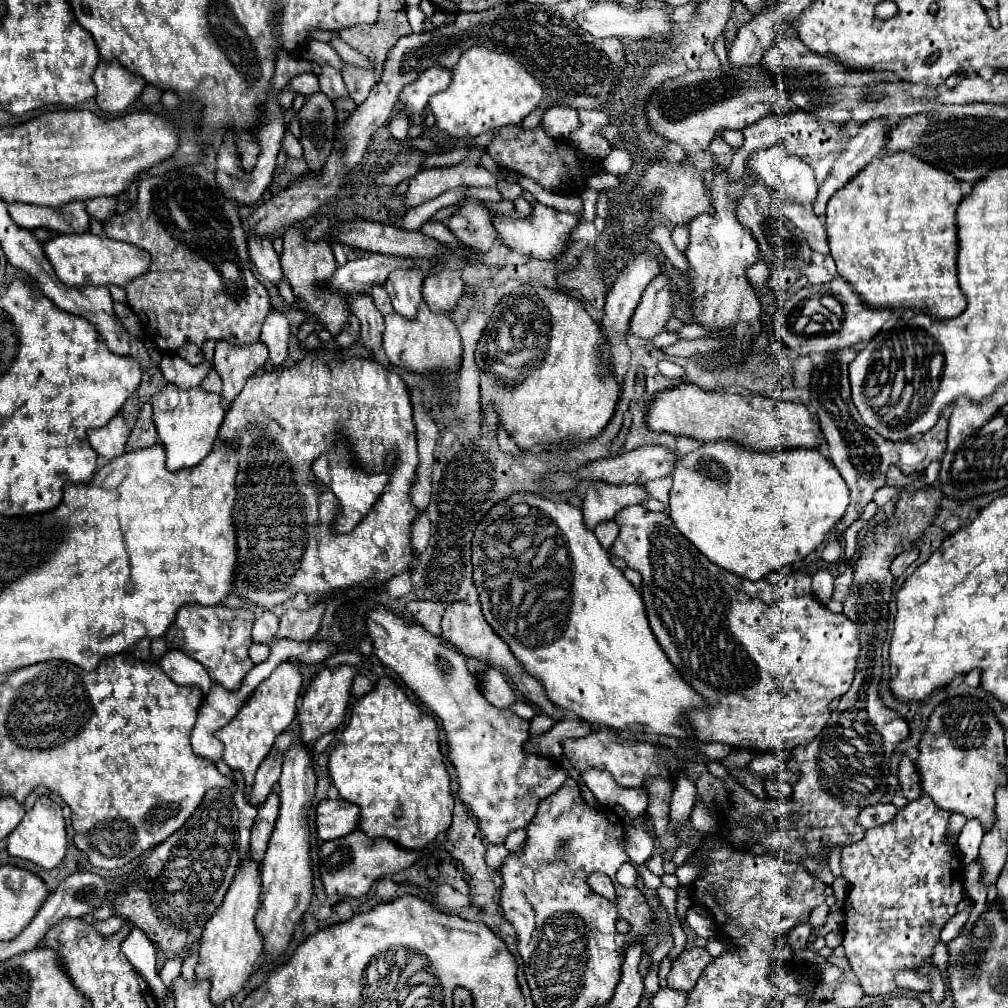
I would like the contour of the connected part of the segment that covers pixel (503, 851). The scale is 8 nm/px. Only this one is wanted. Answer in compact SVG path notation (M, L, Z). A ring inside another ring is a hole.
M491 844L491 846L487 846L487 856L485 856L485 860L487 860L487 864L489 864L491 868L499 870L499 868L501 868L501 862L505 860L507 854L509 854L509 850L507 850L503 844Z

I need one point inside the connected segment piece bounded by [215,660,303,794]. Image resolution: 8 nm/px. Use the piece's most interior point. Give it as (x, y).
(248, 738)

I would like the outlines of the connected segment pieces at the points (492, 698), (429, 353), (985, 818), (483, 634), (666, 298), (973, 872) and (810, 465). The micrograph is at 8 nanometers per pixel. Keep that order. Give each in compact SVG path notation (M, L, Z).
M487 668L487 672L483 674L481 690L483 690L483 696L487 698L487 702L497 708L509 708L509 704L515 702L515 694L513 694L511 686L507 684L505 676L495 668Z
M421 302L415 318L405 318L397 312L385 316L383 348L393 366L401 366L413 372L433 372L433 370L455 370L461 364L461 338L455 322L447 312L433 312L427 302Z
M951 696L949 700L941 702L929 716L927 728L919 742L919 756L915 766L921 778L923 792L931 796L939 808L945 808L949 812L961 812L967 818L979 818L983 822L983 828L989 830L995 818L995 788L1007 780L1007 774L1003 770L1005 760L1007 748L1003 744L1003 726L999 724L989 704L975 696Z
M453 602L445 614L443 614L443 620L441 620L441 626L443 626L443 638L447 638L451 644L455 644L463 654L471 656L471 658L477 658L481 662L485 662L487 666L495 666L499 670L505 670L509 674L509 678L515 682L515 686L525 694L527 700L531 700L533 704L537 704L545 714L549 714L551 718L557 720L557 712L555 712L555 706L549 702L549 698L543 694L543 688L539 686L539 682L535 682L535 678L531 678L521 666L519 662L515 660L515 656L511 654L509 646L493 632L493 628L487 624L487 620L483 618L481 614L481 606L479 602Z
M659 272L645 288L639 306L631 318L629 332L641 338L653 338L667 328L673 310L673 286L667 286L667 272Z
M973 860L971 864L965 866L963 870L963 884L965 884L965 894L975 902L975 908L965 924L973 924L975 914L983 912L985 900L987 900L987 886L983 884L983 864L979 860Z
M715 440L715 442L703 444L701 448L693 450L691 454L685 454L673 470L673 486L671 486L671 492L669 492L669 516L671 516L673 524L677 526L677 530L687 540L691 540L695 544L695 548L699 552L703 552L711 562L715 562L717 566L721 566L721 568L725 568L725 570L741 576L741 578L747 578L747 580L759 580L767 572L789 566L793 562L805 558L807 554L811 554L817 546L821 546L821 542L825 540L825 536L833 528L833 524L843 518L847 504L849 504L847 484L843 482L839 470L835 470L833 462L827 460L819 450L815 450L815 448L795 448L795 450L777 450L777 452L757 452L757 450L751 450L747 446L741 446L741 444L729 442L729 440Z

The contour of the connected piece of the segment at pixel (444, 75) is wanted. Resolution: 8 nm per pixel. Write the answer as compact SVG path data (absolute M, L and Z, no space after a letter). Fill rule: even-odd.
M439 66L427 68L419 76L419 80L403 86L403 90L399 92L399 106L405 106L409 114L423 112L429 98L445 90L449 86L449 80L451 80L451 72L447 68L439 68Z

